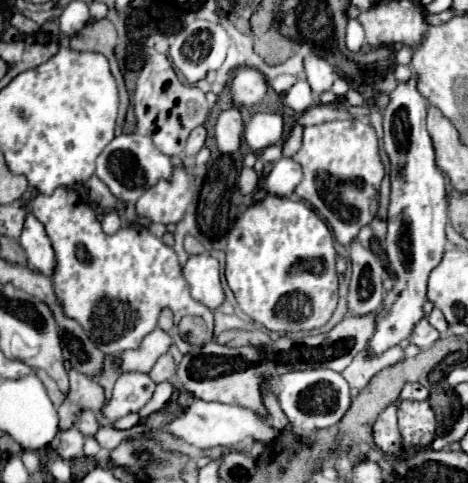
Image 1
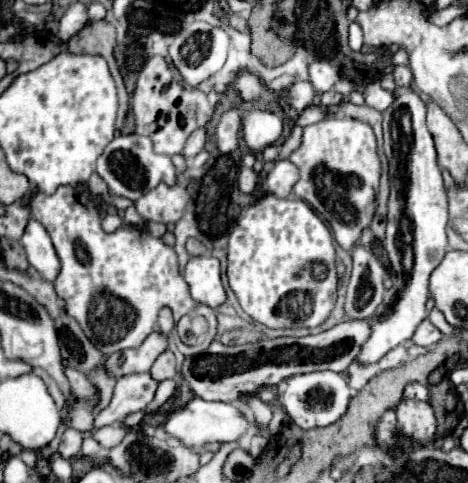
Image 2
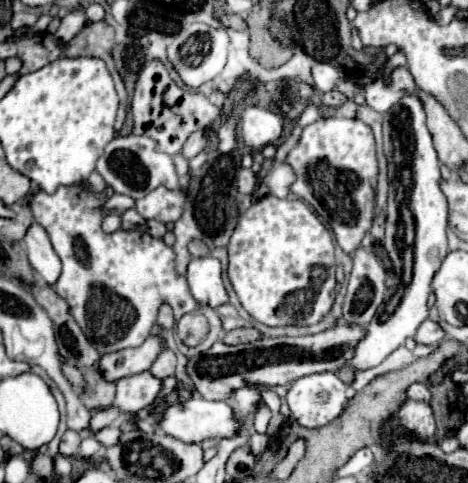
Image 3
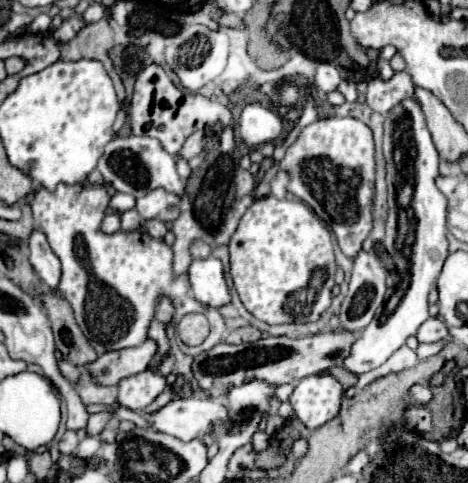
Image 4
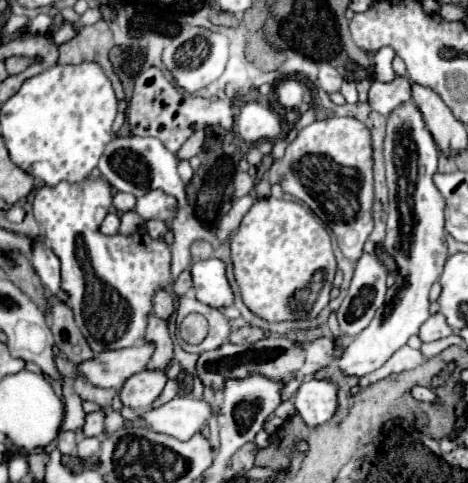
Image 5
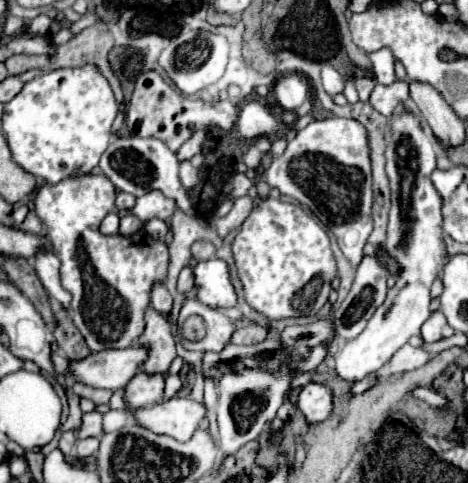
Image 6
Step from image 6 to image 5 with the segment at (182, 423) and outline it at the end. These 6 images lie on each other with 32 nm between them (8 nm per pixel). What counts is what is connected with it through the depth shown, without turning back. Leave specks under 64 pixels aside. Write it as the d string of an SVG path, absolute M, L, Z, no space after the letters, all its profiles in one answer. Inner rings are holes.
M176 396L168 404L144 414L144 422L154 432L170 434L178 440L190 440L196 432L202 432L210 418L218 414L218 408L206 400L194 396Z

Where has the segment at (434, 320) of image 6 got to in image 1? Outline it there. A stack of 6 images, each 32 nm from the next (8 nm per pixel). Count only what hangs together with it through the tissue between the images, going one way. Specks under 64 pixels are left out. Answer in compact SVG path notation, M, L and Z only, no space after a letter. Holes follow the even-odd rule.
M424 318L424 320L420 320L420 324L416 324L416 328L412 330L412 336L408 340L410 340L410 344L424 350L424 348L430 348L438 338L440 338L438 330L430 326L428 318Z

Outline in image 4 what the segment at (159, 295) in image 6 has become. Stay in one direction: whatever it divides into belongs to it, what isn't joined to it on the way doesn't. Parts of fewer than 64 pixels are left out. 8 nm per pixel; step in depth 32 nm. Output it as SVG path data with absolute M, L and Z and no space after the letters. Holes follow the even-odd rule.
M162 298L158 308L156 308L156 320L160 320L164 326L170 326L172 324L172 314L174 314L174 308L172 308L170 300Z

